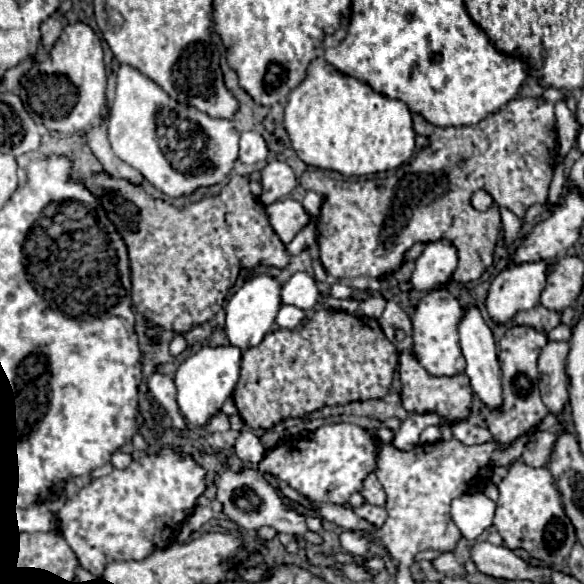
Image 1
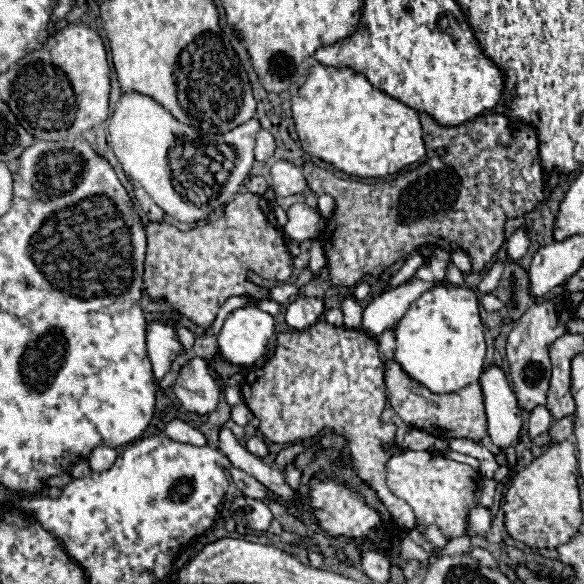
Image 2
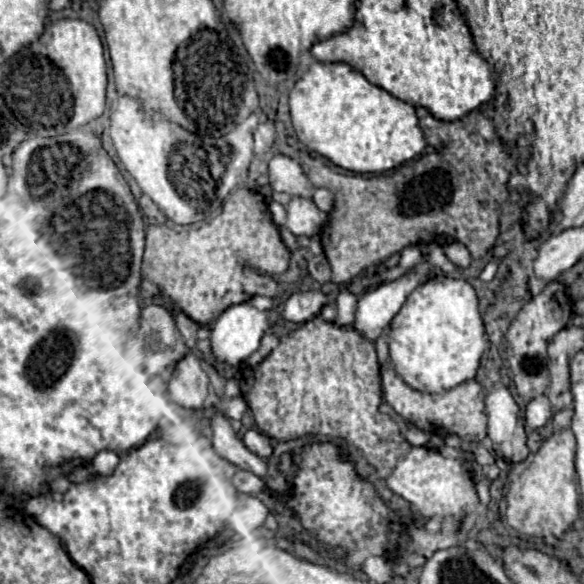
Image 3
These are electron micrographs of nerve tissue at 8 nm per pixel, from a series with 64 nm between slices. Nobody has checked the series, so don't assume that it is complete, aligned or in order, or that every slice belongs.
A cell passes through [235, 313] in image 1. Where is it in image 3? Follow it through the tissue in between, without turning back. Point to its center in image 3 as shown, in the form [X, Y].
[238, 331]

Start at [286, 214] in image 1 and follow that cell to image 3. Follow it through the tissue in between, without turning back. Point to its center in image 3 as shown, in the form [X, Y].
[304, 219]

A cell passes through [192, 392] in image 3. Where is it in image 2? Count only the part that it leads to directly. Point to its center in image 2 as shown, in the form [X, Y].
[198, 391]

